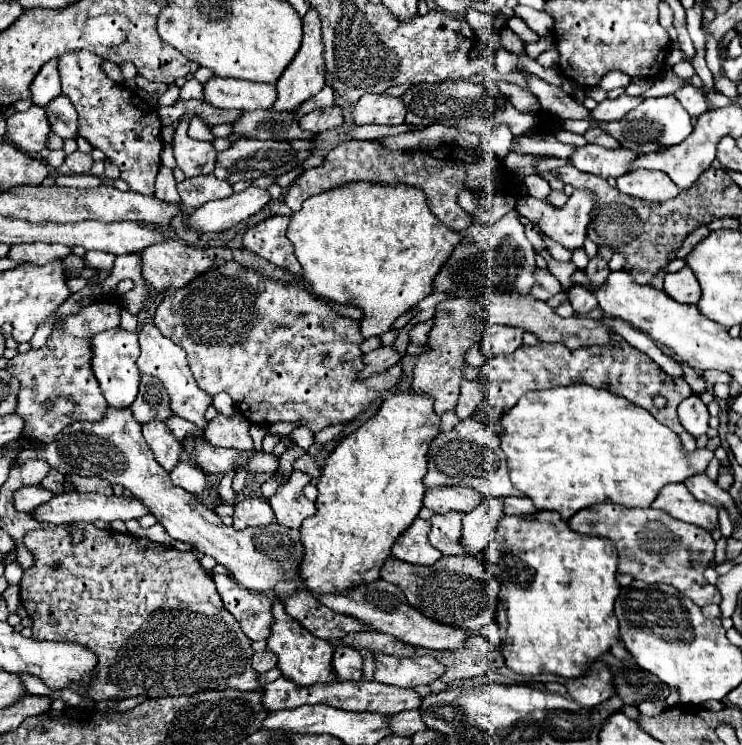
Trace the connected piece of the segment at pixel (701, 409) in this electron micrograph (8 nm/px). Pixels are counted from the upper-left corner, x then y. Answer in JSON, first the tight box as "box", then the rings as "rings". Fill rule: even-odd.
{"box":[678,394,708,438],"rings":[[[692,394],[690,398],[686,398],[680,406],[678,406],[678,416],[680,416],[680,424],[694,436],[698,438],[700,434],[706,434],[708,430],[708,408],[706,404],[700,400],[698,394]]]}

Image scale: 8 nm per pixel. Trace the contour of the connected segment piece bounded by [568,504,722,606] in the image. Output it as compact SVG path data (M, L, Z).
M594 504L586 508L586 512L576 512L568 520L568 526L584 536L602 536L612 540L620 560L620 574L630 574L634 580L646 584L670 584L696 606L722 602L718 588L708 584L704 578L704 570L714 558L716 546L710 532L704 528L674 520L654 508L622 508L618 504Z

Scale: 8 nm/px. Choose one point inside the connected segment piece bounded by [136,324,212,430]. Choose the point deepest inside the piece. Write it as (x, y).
(159, 357)

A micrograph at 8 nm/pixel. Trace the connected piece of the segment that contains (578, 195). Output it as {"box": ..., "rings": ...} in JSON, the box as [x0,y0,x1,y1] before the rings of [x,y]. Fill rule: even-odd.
{"box":[516,192,594,252],"rings":[[[574,192],[562,208],[550,206],[548,202],[542,202],[542,200],[538,200],[538,198],[528,196],[528,198],[518,200],[516,210],[520,212],[520,216],[524,216],[524,218],[528,218],[530,222],[538,224],[540,230],[542,230],[548,238],[556,240],[558,244],[562,244],[564,248],[568,248],[570,252],[574,252],[574,250],[578,250],[578,248],[584,246],[586,226],[588,226],[588,222],[590,222],[592,206],[594,206],[594,196],[590,196],[590,192]]]}

